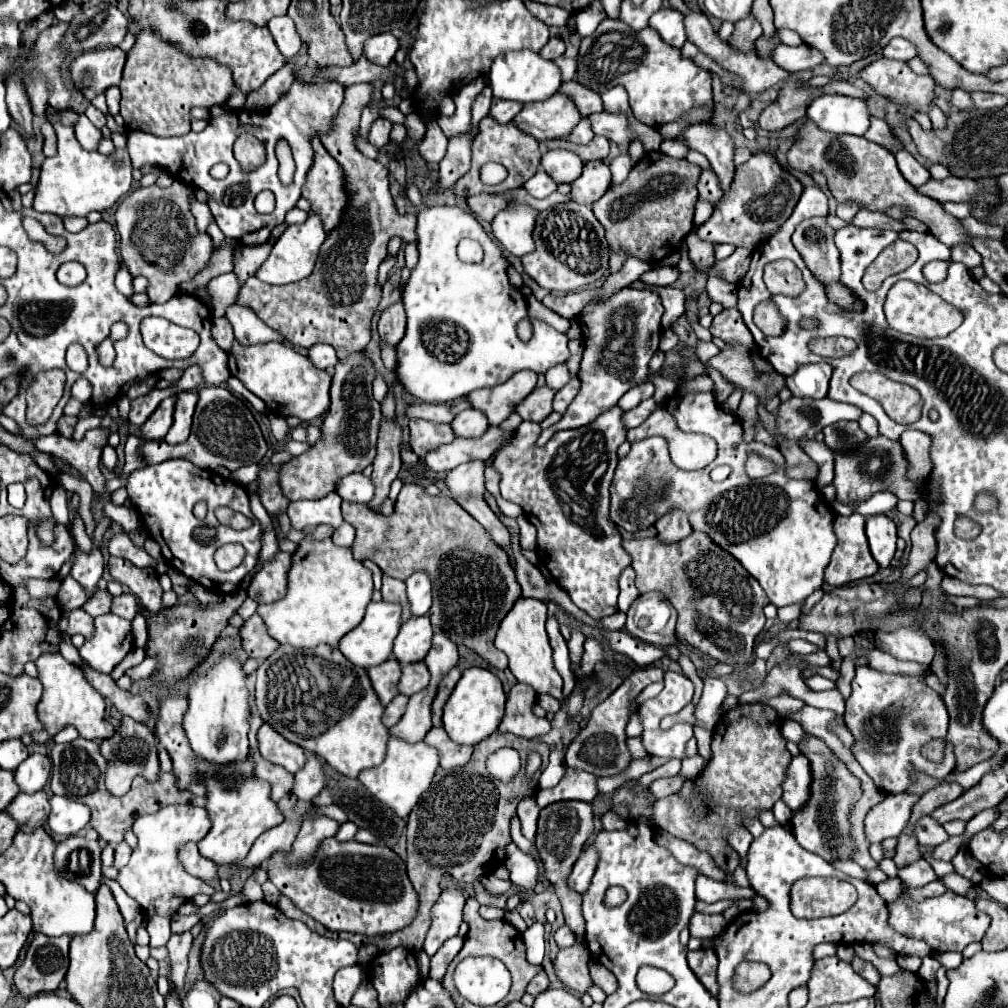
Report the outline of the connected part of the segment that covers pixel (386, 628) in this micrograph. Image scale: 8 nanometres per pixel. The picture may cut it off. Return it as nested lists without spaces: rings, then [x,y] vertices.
[[[371,601],[367,605],[367,613],[365,613],[363,621],[339,641],[337,649],[355,667],[363,667],[363,669],[375,667],[375,665],[387,661],[391,657],[393,641],[395,641],[395,637],[399,633],[399,627],[401,627],[401,609],[399,609],[399,605],[391,605],[391,603],[385,603],[385,601],[379,601],[379,603]]]

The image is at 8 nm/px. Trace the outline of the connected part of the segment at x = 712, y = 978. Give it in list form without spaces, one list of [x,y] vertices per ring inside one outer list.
[[[697,949],[687,953],[687,963],[695,977],[703,981],[703,987],[717,997],[719,995],[719,983],[717,983],[717,957],[713,949]]]

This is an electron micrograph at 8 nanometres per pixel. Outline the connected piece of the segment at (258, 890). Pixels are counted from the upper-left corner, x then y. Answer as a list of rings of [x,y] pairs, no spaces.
[[[249,877],[249,879],[246,880],[243,895],[245,895],[249,901],[262,900],[264,897],[261,886],[258,886],[258,883],[255,883],[253,877]]]

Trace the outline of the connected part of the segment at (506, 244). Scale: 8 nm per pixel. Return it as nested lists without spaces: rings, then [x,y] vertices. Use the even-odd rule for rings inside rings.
[[[513,205],[493,219],[491,233],[503,249],[507,249],[515,257],[523,257],[531,253],[531,249],[535,249],[531,239],[535,217],[535,209],[527,205]]]

